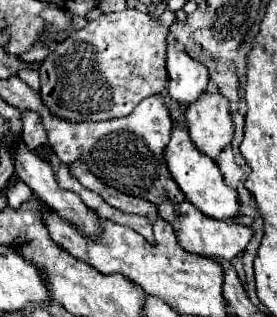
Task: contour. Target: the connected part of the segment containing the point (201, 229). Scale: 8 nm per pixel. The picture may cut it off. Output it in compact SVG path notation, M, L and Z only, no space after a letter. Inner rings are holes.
M187 200L179 204L179 218L173 214L173 204L171 202L163 202L159 206L159 216L163 220L171 222L171 226L177 232L179 244L187 252L199 254L199 256L209 256L209 258L219 256L219 258L225 258L225 260L233 260L237 254L241 254L245 250L245 246L249 244L249 240L253 236L253 230L249 226L241 226L241 224L235 224L231 220L215 220L215 218L209 218L209 216L205 216L199 208L195 208Z

